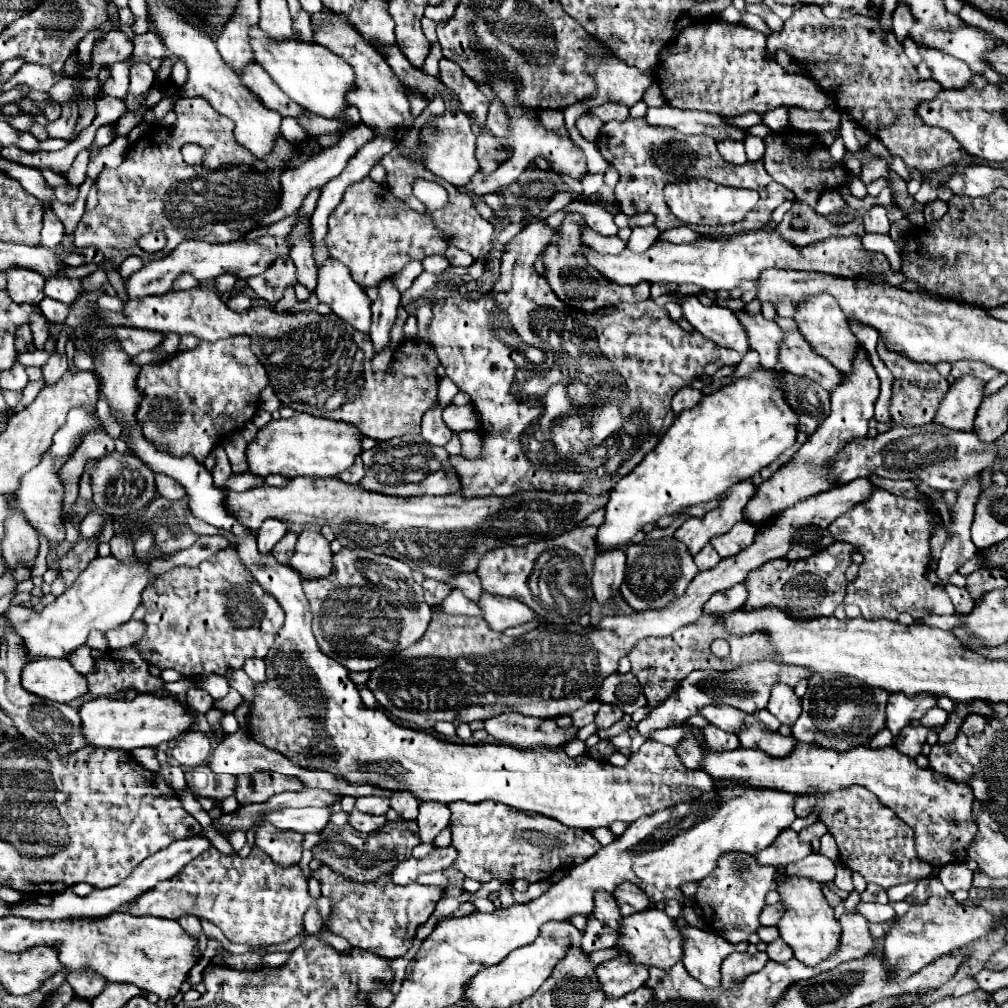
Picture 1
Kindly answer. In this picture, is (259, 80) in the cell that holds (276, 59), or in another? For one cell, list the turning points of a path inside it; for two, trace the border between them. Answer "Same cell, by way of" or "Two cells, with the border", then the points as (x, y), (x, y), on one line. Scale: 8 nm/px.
Two cells, with the border (255, 63), (260, 64), (268, 72), (272, 80), (276, 81), (276, 84), (283, 89), (284, 94), (288, 98), (301, 104), (307, 111)

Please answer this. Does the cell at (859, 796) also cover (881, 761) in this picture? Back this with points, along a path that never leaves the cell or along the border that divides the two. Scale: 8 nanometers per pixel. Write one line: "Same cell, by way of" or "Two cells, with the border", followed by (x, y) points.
Two cells, with the border (820, 794), (829, 791), (833, 792), (849, 785), (862, 785), (868, 788), (869, 791), (872, 791), (882, 804), (885, 804), (896, 813)

